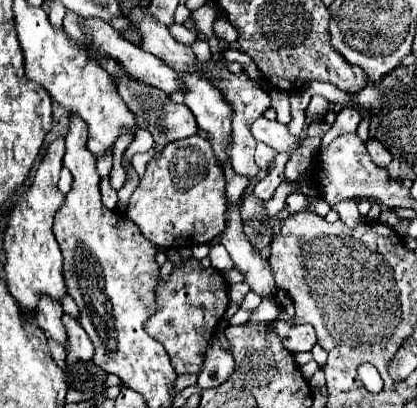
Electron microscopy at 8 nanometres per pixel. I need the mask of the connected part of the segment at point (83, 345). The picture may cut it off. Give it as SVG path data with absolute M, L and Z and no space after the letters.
M64 313L62 322L65 323L67 335L69 335L67 363L69 365L77 365L81 361L89 361L93 357L93 343L85 335L85 331L81 331L79 322L67 313Z

